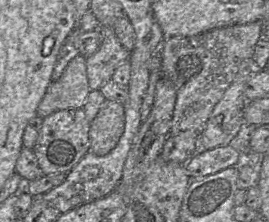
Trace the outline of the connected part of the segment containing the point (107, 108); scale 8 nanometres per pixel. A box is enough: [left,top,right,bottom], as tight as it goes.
[89,100,124,156]

